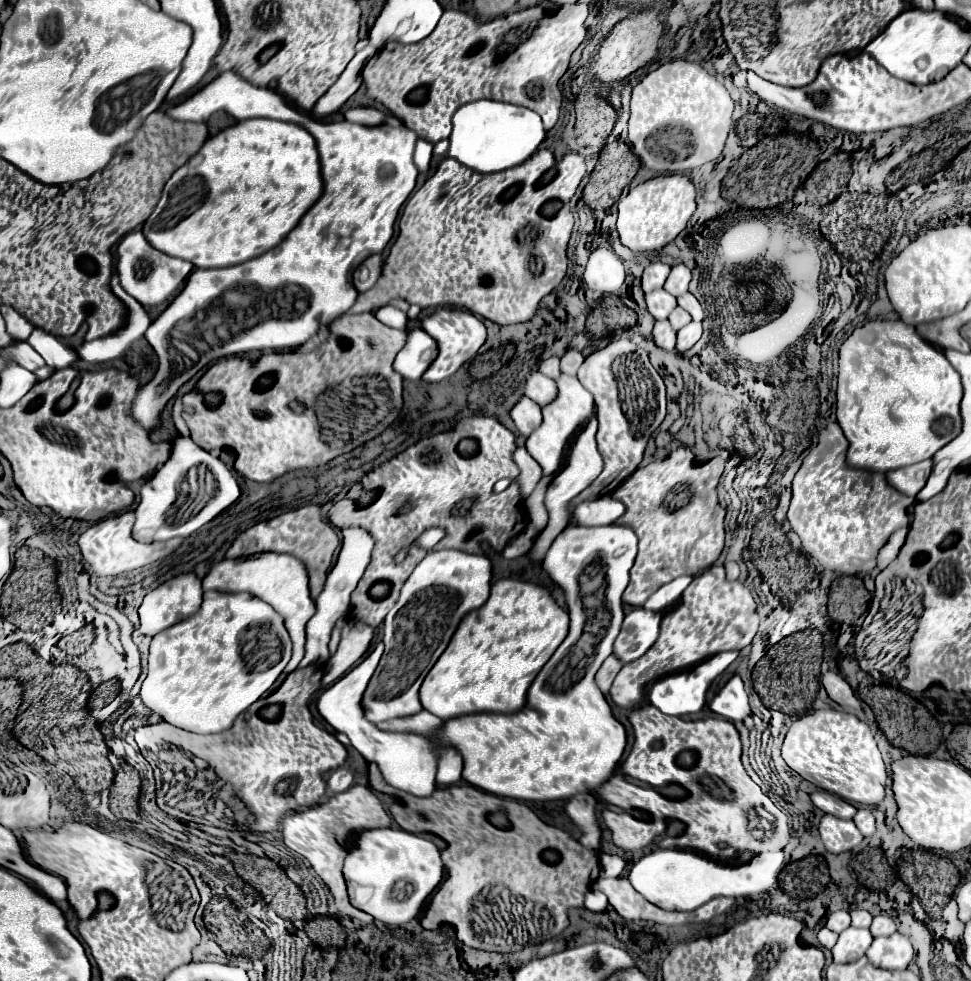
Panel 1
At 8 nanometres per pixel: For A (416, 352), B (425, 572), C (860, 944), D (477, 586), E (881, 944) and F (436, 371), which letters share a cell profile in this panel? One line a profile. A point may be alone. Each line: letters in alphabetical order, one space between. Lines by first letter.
A
B D
C
E
F

